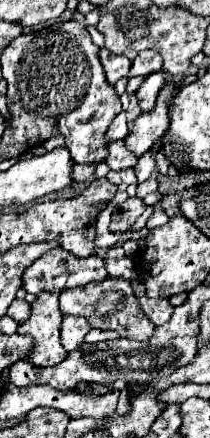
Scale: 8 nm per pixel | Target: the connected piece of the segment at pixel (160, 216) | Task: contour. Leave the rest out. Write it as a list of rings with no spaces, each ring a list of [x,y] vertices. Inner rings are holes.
[[[156,204],[156,206],[154,206],[154,212],[152,212],[152,216],[148,218],[148,224],[146,224],[146,228],[148,228],[148,230],[160,228],[160,226],[164,226],[168,220],[170,220],[170,218],[168,218],[168,214],[162,210],[162,206],[160,206],[160,204]]]

